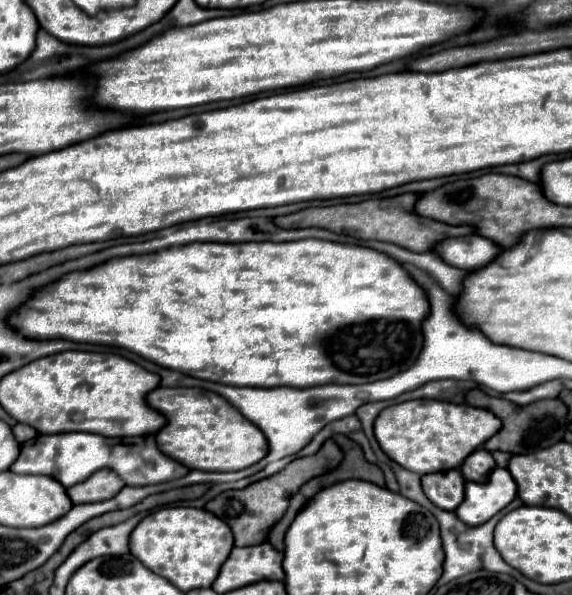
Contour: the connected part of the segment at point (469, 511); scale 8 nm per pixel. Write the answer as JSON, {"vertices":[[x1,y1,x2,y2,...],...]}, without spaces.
{"vertices":[[495,468,485,484,465,484,465,498,455,514,471,526,491,520,517,494,517,484,505,468]]}

